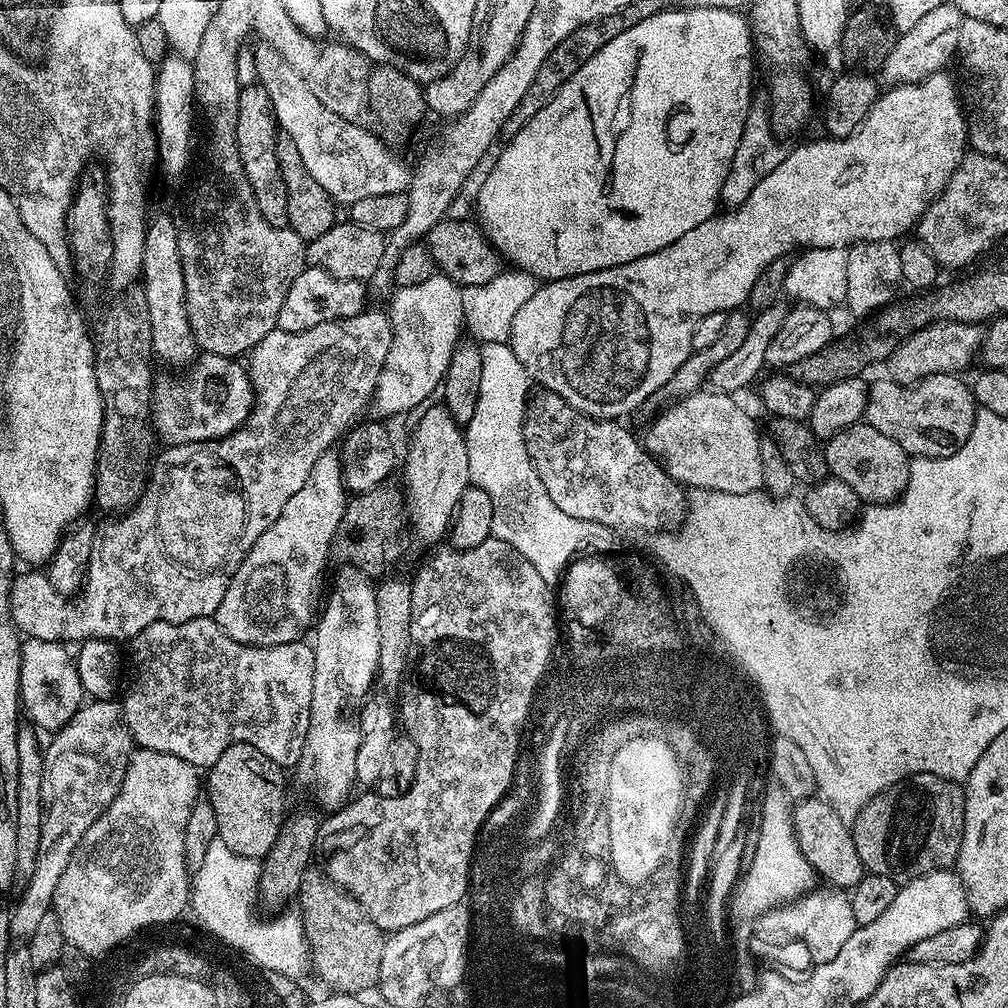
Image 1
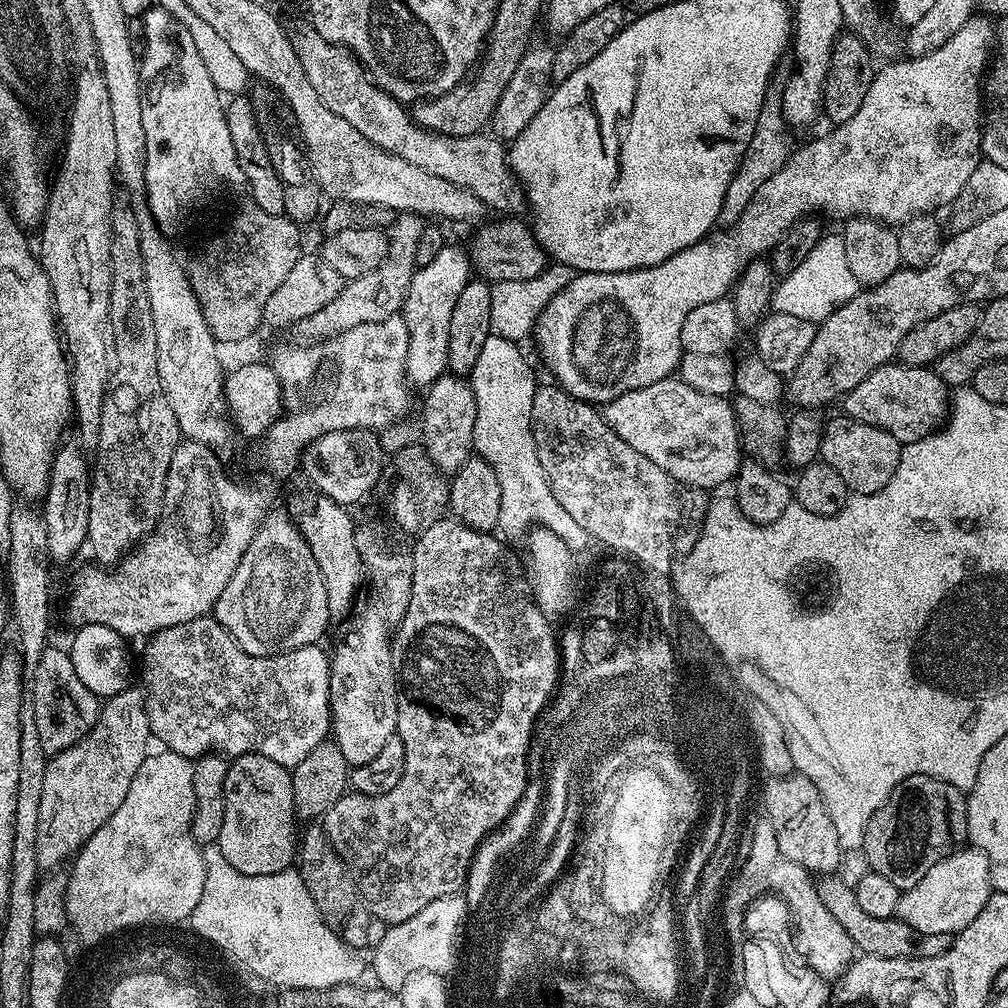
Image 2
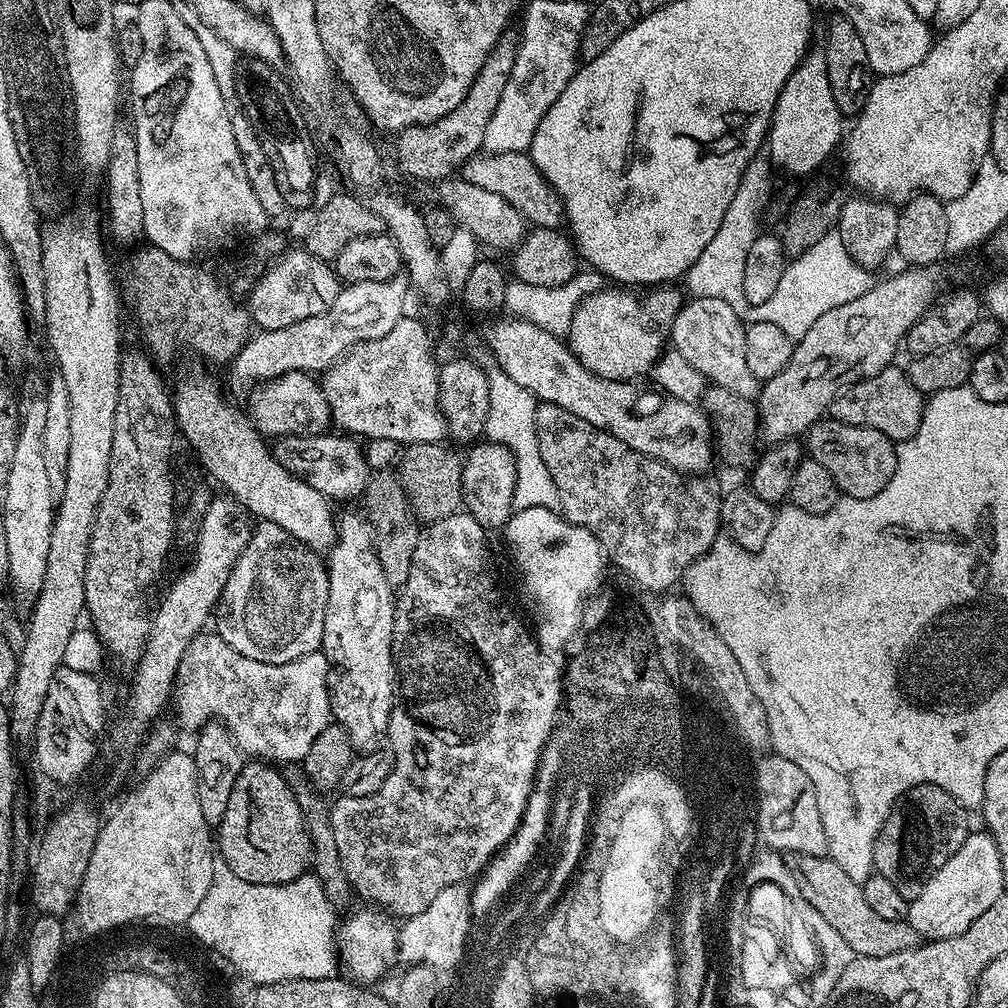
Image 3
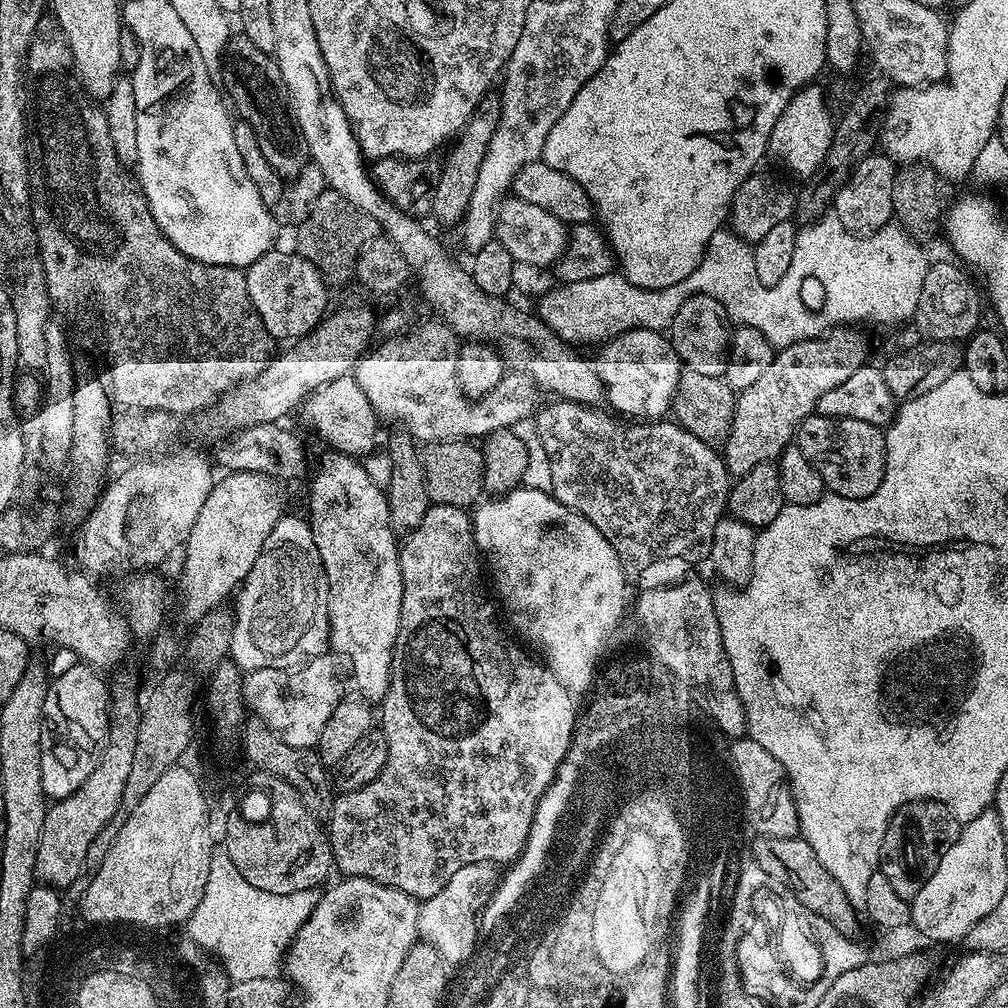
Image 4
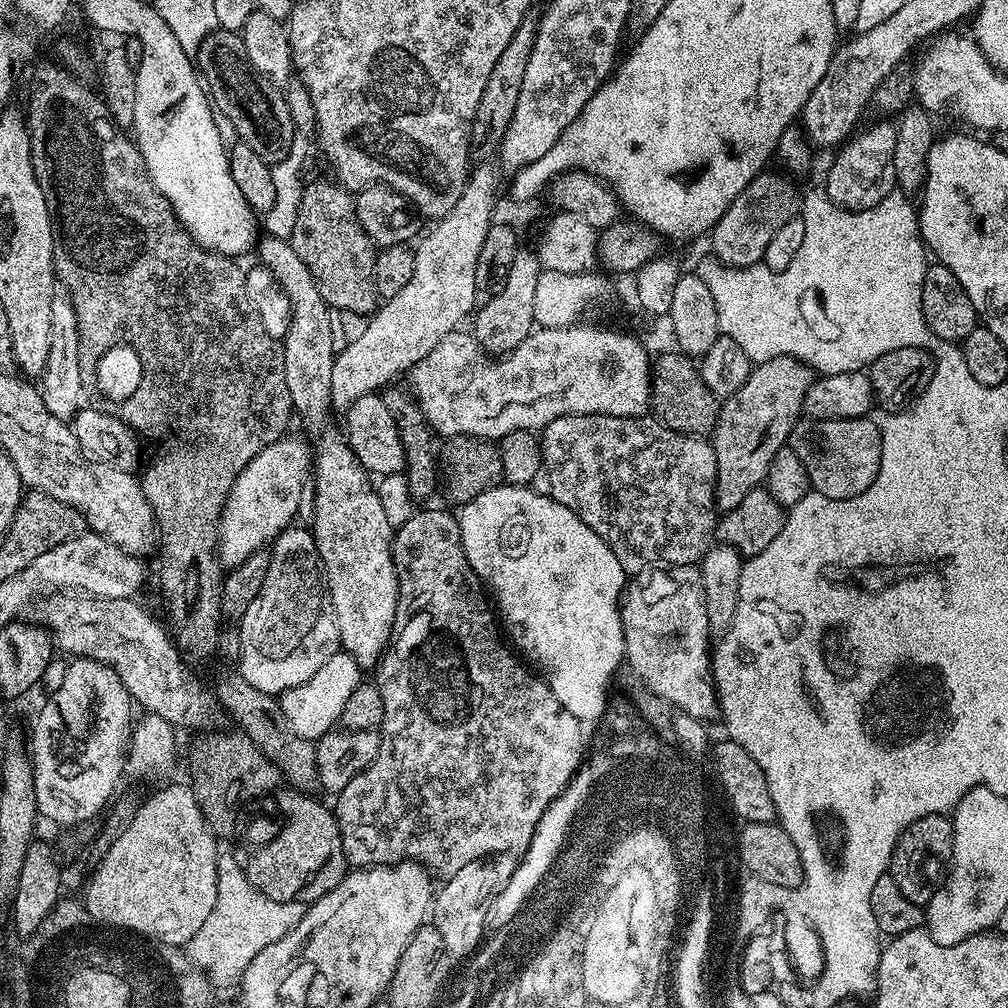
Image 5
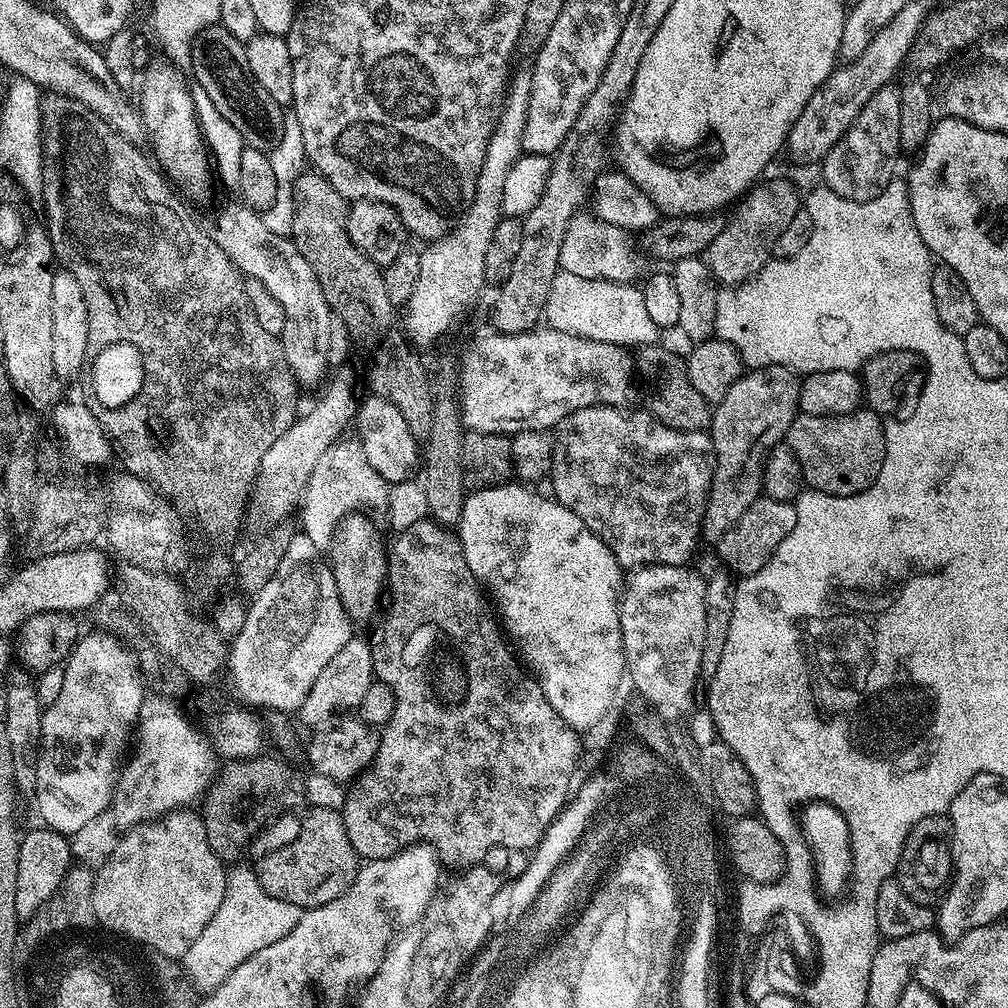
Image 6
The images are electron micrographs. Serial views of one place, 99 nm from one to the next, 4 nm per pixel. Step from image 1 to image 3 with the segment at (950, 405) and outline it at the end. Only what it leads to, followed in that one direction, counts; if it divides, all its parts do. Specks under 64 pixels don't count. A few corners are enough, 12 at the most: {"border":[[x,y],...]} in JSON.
{"border":[[889,366],[843,392],[827,415],[909,440],[926,400]]}

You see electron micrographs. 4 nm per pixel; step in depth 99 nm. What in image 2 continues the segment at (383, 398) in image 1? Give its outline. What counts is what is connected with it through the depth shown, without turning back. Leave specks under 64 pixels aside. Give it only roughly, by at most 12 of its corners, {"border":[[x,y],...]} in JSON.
{"border":[[465,249],[417,267],[402,309],[404,375],[445,375],[450,314],[469,279]]}

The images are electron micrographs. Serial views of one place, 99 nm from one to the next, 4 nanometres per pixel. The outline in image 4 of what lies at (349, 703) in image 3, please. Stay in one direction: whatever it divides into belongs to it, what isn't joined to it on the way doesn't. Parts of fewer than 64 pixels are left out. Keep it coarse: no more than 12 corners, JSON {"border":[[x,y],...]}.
{"border":[[328,450],[308,492],[328,642],[383,701],[404,593],[385,489]]}

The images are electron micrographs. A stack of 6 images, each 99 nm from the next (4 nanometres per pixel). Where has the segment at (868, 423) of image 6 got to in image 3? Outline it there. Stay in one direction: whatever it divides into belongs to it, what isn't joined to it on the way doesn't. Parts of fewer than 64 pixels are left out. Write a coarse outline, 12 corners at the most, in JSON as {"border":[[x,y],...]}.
{"border":[[831,418],[808,427],[806,452],[850,498],[874,498],[897,445]]}

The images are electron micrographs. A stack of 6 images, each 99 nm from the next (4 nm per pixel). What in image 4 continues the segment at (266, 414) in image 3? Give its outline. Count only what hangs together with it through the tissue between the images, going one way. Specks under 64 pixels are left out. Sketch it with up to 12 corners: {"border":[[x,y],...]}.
{"border":[[351,375],[303,401],[308,424],[331,447],[364,458],[382,421]]}

